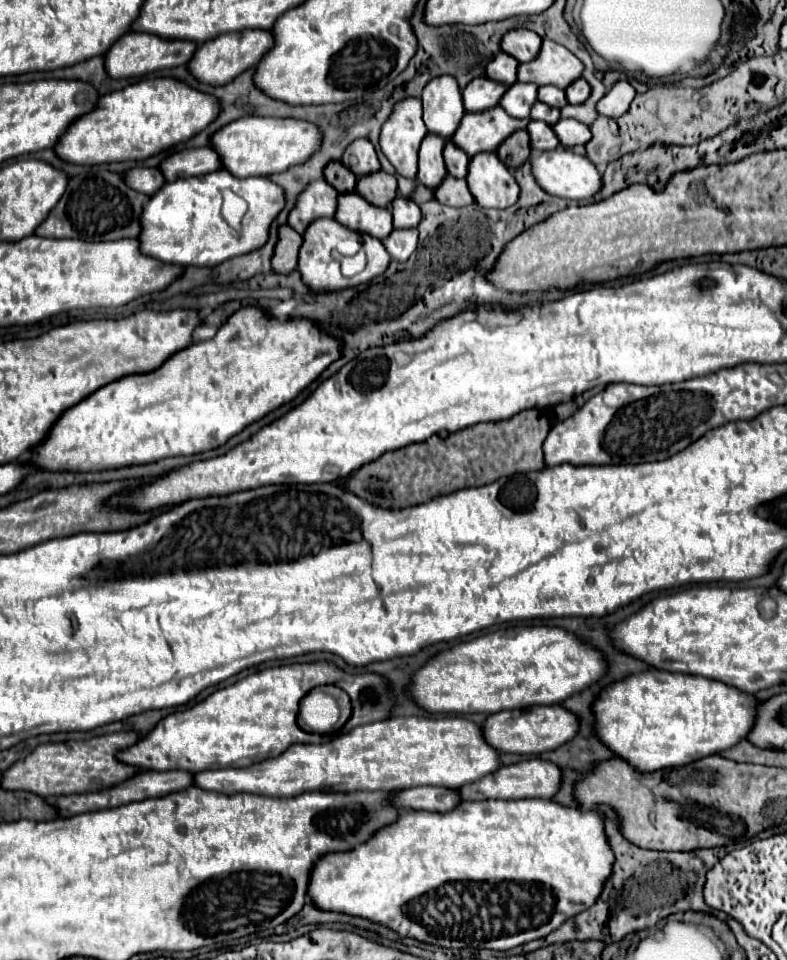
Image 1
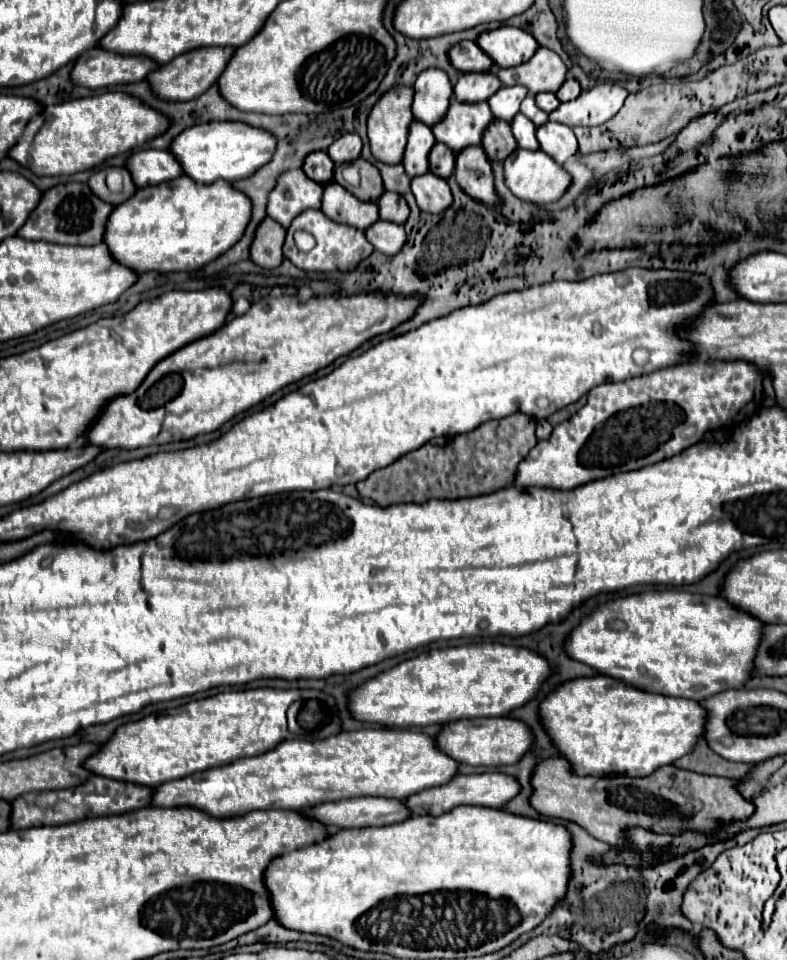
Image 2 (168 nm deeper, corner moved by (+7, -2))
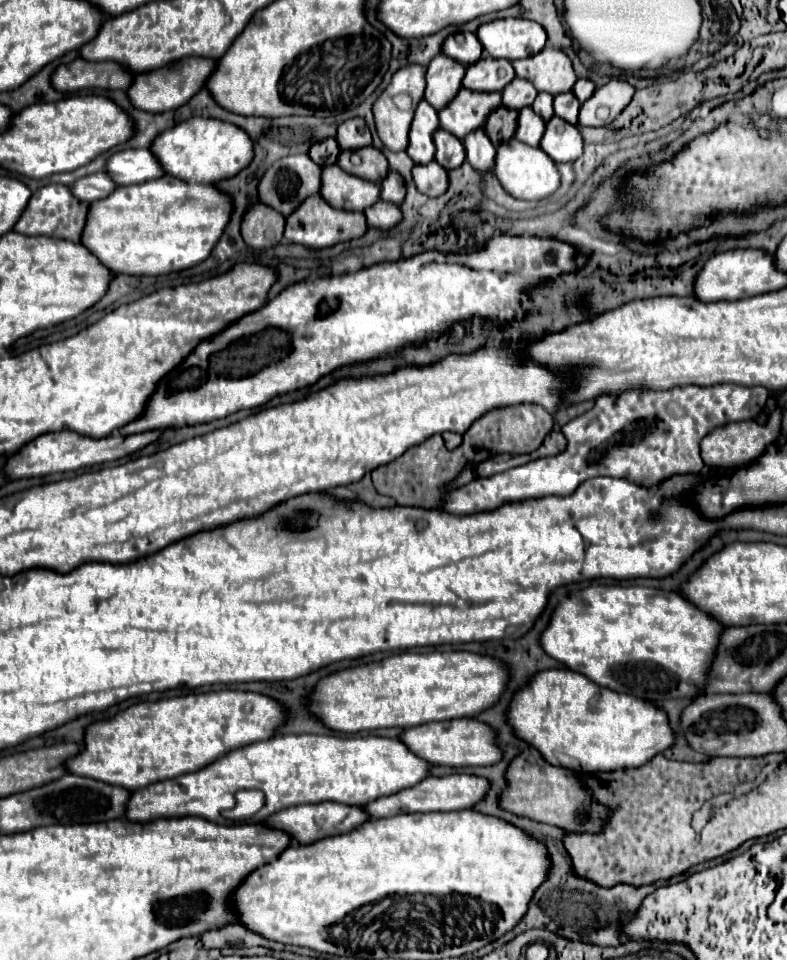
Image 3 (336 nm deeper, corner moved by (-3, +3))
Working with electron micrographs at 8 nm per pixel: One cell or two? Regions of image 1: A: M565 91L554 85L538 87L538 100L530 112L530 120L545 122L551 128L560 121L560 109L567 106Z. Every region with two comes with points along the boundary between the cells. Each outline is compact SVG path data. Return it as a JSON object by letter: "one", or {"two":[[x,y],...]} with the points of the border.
{"A":{"two":[[538,100],[549,105],[559,109]]}}

